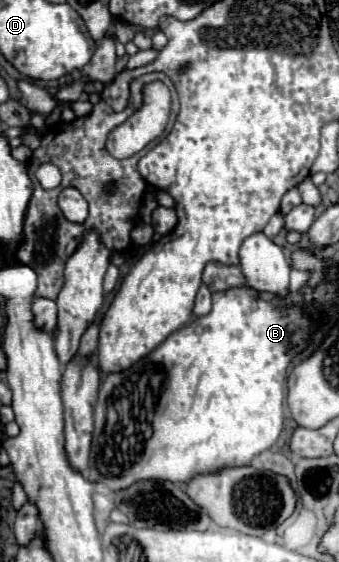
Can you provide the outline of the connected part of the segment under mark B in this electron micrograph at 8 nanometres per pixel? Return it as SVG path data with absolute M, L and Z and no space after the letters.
M235 287L235 289L213 293L213 309L207 315L203 315L203 317L195 319L195 323L189 323L189 325L177 329L175 333L171 333L155 351L151 351L145 359L137 361L131 369L107 375L107 379L101 383L99 397L95 403L95 431L93 431L91 459L89 459L89 469L87 469L87 479L91 483L103 483L111 491L121 491L123 487L131 487L131 483L147 481L147 479L167 479L171 483L187 485L195 475L215 473L215 471L221 471L223 467L249 465L253 457L257 457L259 453L273 447L273 443L279 439L279 433L283 429L283 383L285 383L285 375L287 375L287 365L291 363L291 359L297 353L301 353L305 349L307 335L319 323L313 323L301 311L301 307L273 309L271 303L255 299L255 293L257 291L251 287Z

